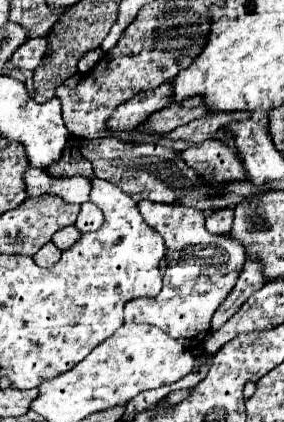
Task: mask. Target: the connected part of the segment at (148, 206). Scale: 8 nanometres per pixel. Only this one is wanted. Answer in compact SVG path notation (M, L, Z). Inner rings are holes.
M143 200L139 202L143 220L165 238L167 272L163 290L155 298L135 298L125 304L125 322L155 324L173 338L205 336L211 328L215 310L231 294L243 264L247 260L245 246L229 234L211 234L205 228L205 213L193 208L169 206Z

